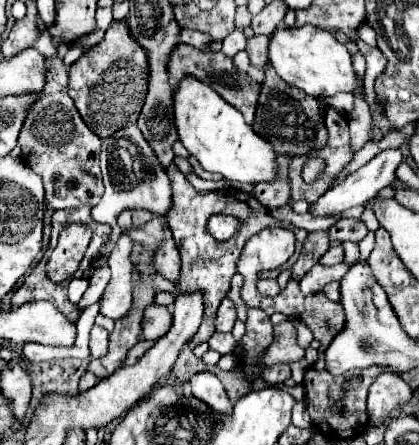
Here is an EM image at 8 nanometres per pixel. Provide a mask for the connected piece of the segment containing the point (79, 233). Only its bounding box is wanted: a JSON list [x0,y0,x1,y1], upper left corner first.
[47,224,91,282]

